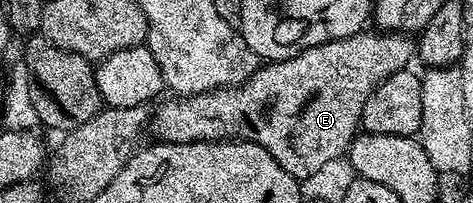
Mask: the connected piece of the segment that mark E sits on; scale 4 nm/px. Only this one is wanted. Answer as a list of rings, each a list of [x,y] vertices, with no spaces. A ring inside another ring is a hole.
[[[366,28],[360,34],[352,34],[346,38],[331,40],[327,44],[307,48],[302,54],[297,54],[293,58],[288,58],[282,62],[266,61],[264,64],[258,65],[256,72],[240,88],[226,88],[224,90],[203,92],[202,94],[170,97],[170,102],[162,101],[160,103],[162,106],[158,110],[154,109],[152,111],[151,130],[157,133],[156,137],[160,141],[174,142],[175,144],[183,144],[184,142],[224,142],[226,140],[254,142],[263,148],[267,148],[267,152],[271,152],[271,156],[275,156],[275,160],[279,165],[287,172],[291,172],[293,178],[306,180],[305,178],[311,177],[312,174],[327,169],[336,158],[344,159],[346,157],[350,144],[353,143],[353,139],[359,133],[361,117],[363,116],[363,104],[367,104],[367,96],[371,96],[371,92],[375,92],[375,88],[384,78],[390,78],[395,72],[406,69],[410,65],[409,61],[414,61],[414,58],[415,42],[412,37],[396,32],[378,32],[376,29]]]

